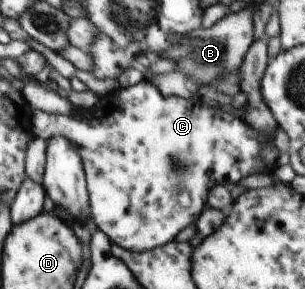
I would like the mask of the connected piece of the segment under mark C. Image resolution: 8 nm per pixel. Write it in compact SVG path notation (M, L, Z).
M145 79L126 88L120 87L106 98L100 99L93 108L81 111L79 114L60 115L33 109L33 125L35 135L45 139L47 142L49 142L52 137L63 137L65 140L68 140L73 147L76 146L86 176L86 187L88 188L88 195L90 198L92 219L97 228L102 230L105 234L108 234L113 244L136 253L145 253L159 248L163 246L163 244L167 245L171 240L175 240L175 236L177 236L183 228L194 224L199 216L201 216L204 206L208 205L208 194L216 184L222 184L227 188L231 188L231 186L237 184L241 178L245 178L251 174L272 172L278 166L277 160L280 155L277 148L273 145L273 142L263 139L256 130L253 130L243 119L236 117L235 114L225 113L219 110L217 106L215 108L208 107L199 99L199 94L195 94L195 98L193 99L164 95L158 87L153 86L149 81L145 81Z

